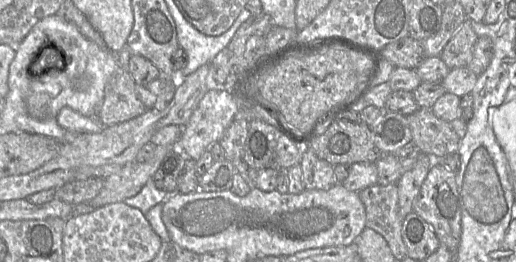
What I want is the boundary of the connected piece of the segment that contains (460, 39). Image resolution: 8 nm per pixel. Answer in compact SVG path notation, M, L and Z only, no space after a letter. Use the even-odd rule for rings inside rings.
M467 19L440 54L450 70L467 67L472 60L472 50L479 38L472 28L472 22L475 21Z

